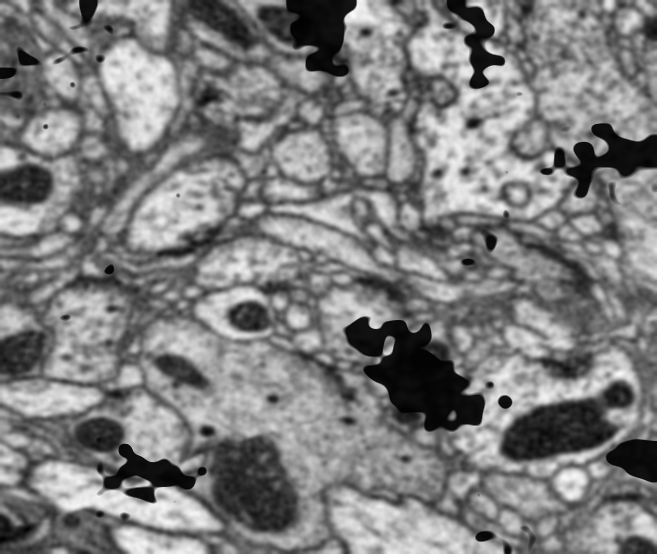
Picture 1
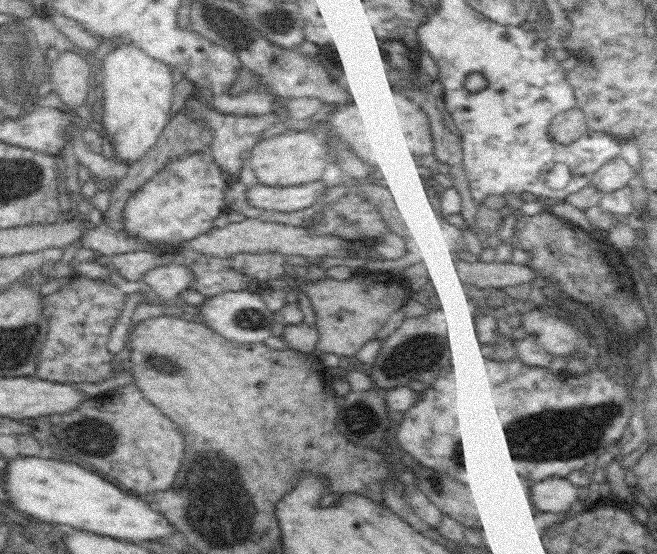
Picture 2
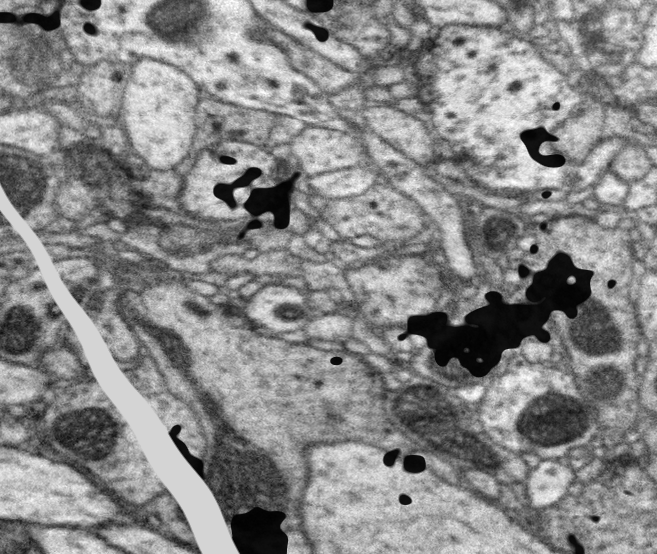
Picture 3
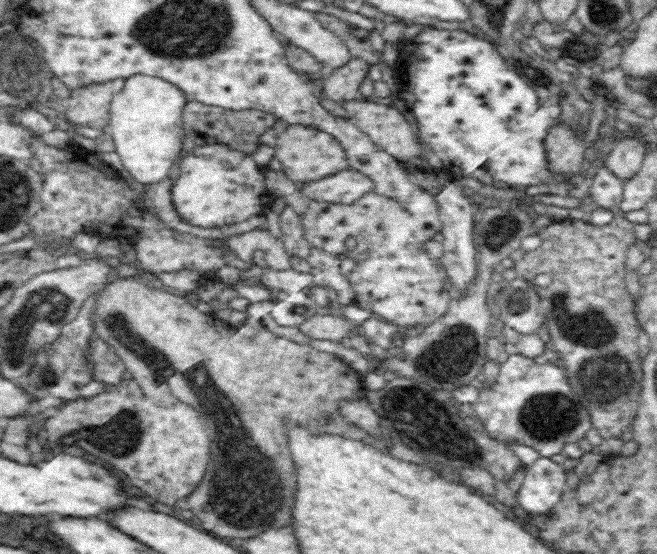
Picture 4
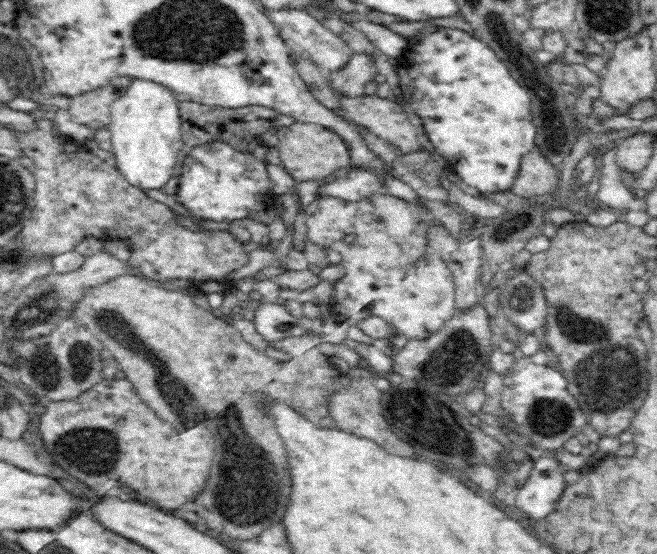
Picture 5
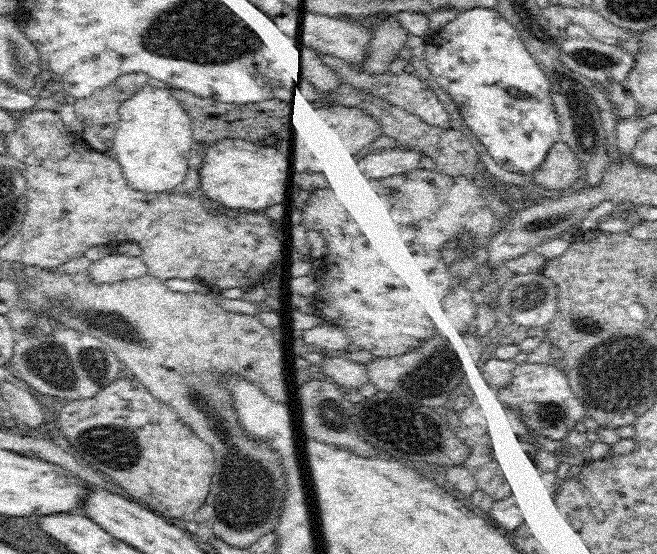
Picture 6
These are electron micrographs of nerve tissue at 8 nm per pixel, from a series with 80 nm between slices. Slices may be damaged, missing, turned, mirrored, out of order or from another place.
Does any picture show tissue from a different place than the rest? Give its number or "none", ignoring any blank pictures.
none

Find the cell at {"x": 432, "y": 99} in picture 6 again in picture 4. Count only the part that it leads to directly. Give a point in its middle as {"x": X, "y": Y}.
{"x": 386, "y": 126}

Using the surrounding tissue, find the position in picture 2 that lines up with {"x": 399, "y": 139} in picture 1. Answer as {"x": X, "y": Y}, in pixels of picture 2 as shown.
{"x": 436, "y": 122}

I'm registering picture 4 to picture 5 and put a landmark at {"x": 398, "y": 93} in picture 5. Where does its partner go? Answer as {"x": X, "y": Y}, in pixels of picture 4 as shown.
{"x": 399, "y": 93}

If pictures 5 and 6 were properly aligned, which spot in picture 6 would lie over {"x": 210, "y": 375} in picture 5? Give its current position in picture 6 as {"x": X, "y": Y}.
{"x": 225, "y": 370}

